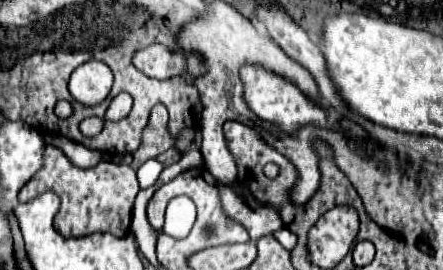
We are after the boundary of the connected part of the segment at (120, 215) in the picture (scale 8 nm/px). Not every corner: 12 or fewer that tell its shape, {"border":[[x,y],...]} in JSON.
{"border":[[47,145],[25,203],[61,197],[63,237],[129,233],[135,171],[101,161],[81,169]]}

